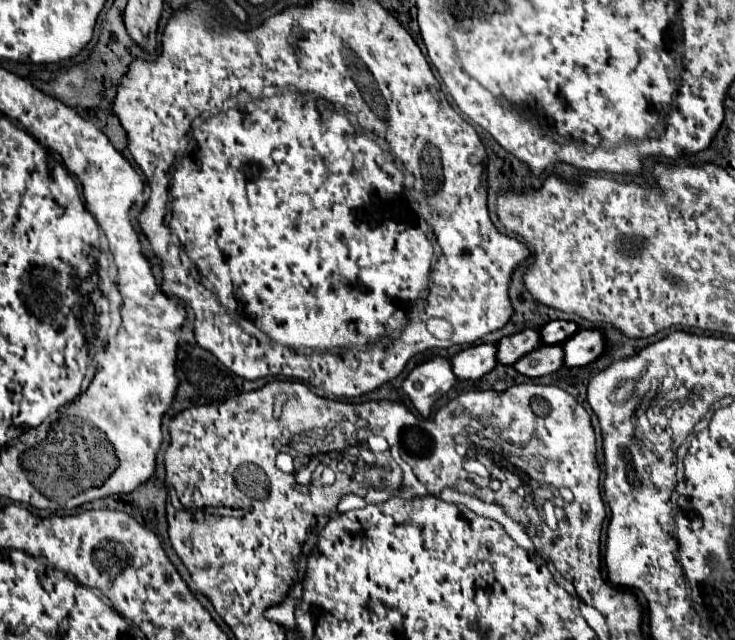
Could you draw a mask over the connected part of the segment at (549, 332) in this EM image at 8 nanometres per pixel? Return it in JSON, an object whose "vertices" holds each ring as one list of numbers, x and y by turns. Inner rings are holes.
{"vertices":[[554,320,548,322,540,328,540,342,542,344,560,344,566,338,570,338,570,334,576,332,576,324,574,322,564,322,564,320]]}

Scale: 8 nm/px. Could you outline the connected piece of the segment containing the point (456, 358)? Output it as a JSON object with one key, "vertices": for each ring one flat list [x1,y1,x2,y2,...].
{"vertices":[[480,344,466,348,450,358,452,372,458,382,462,380,480,380,496,366,496,346,494,344]]}

